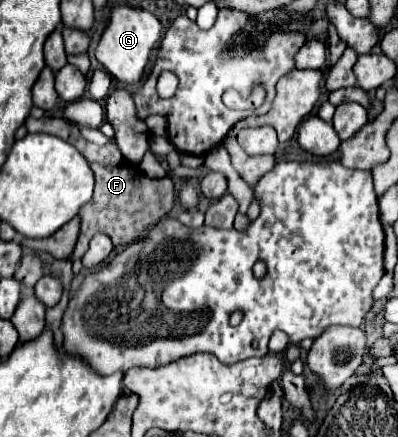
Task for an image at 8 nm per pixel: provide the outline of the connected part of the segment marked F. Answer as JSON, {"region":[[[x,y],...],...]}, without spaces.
{"region":[[[28,118],[26,120],[26,128],[28,132],[46,132],[46,134],[54,134],[62,140],[66,140],[68,144],[72,144],[74,148],[78,148],[78,152],[82,152],[82,156],[88,160],[94,176],[96,176],[96,188],[94,188],[94,196],[92,200],[80,208],[78,216],[82,218],[82,230],[80,230],[80,238],[78,244],[74,248],[74,256],[82,258],[88,242],[94,234],[104,232],[112,238],[114,246],[126,246],[132,244],[136,240],[142,238],[142,234],[148,230],[148,226],[158,224],[174,206],[174,198],[176,198],[176,190],[170,178],[148,178],[138,166],[124,162],[118,146],[114,142],[106,144],[106,146],[98,146],[92,142],[86,142],[80,132],[78,126],[70,120],[64,118]]]}

